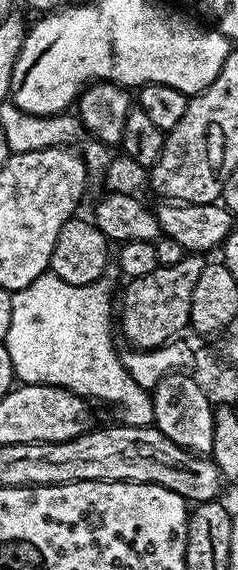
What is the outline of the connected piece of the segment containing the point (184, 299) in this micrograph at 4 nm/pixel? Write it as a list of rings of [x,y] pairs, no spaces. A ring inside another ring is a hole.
[[[187,255],[180,263],[159,265],[152,275],[144,275],[140,279],[127,284],[126,294],[122,297],[122,333],[126,336],[127,346],[139,349],[159,349],[162,345],[171,344],[182,328],[190,325],[192,311],[192,287],[196,287],[196,279],[200,279],[200,271],[208,264],[202,255]]]

